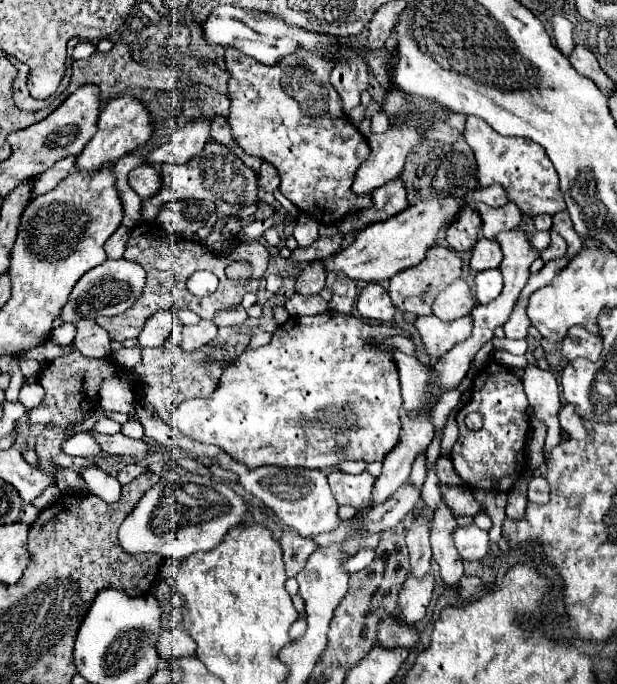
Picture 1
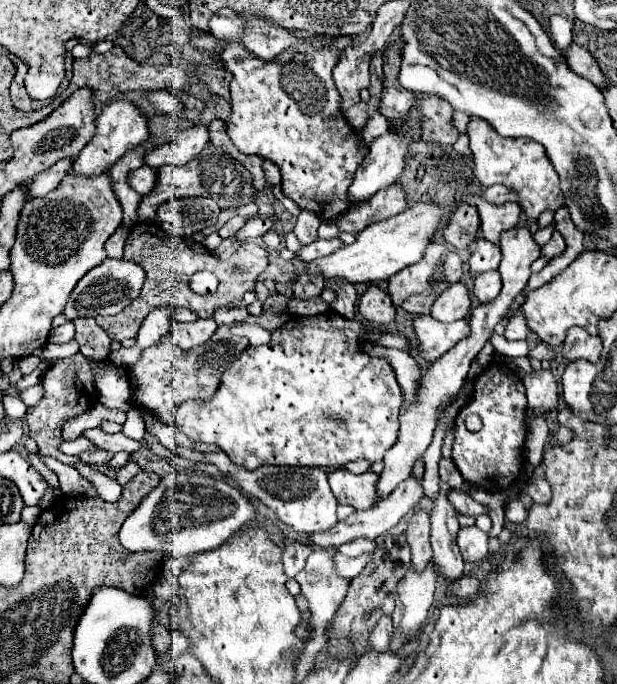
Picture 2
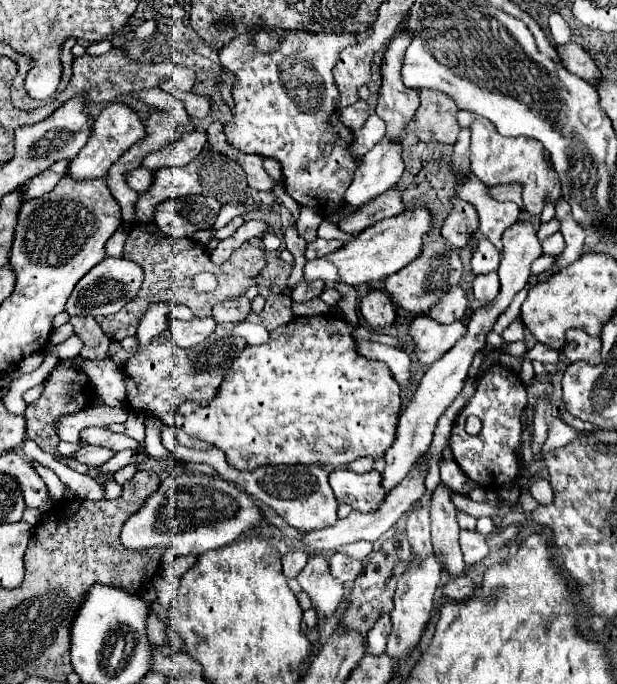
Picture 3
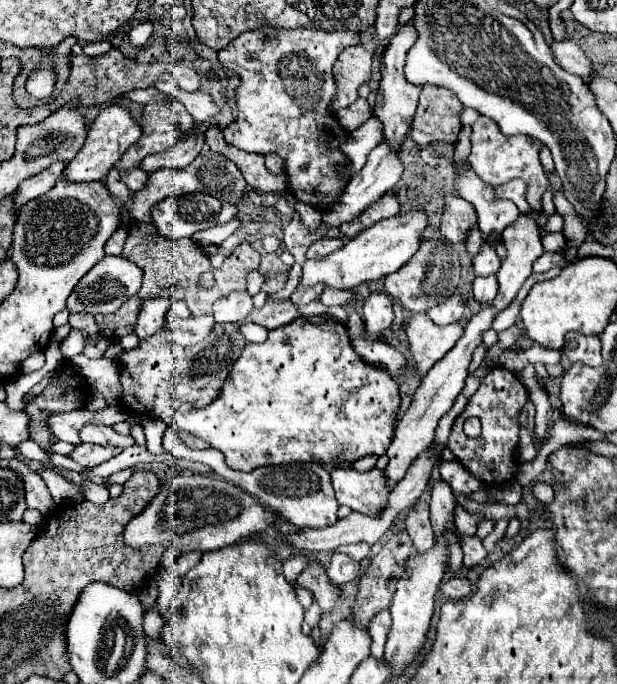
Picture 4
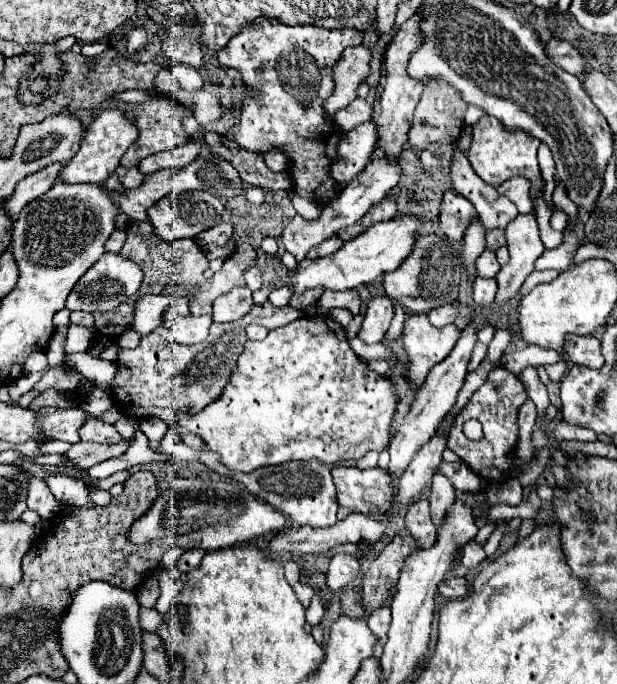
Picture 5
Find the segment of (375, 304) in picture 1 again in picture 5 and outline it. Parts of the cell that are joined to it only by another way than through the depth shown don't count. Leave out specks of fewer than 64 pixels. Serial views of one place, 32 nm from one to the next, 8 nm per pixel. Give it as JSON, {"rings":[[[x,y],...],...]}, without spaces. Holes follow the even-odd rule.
{"rings":[[[376,296],[368,302],[366,306],[366,314],[364,314],[364,320],[358,328],[358,338],[364,342],[364,344],[376,344],[376,342],[382,342],[388,326],[390,326],[390,320],[394,316],[394,308],[392,308],[392,302],[390,298],[386,296]]]}

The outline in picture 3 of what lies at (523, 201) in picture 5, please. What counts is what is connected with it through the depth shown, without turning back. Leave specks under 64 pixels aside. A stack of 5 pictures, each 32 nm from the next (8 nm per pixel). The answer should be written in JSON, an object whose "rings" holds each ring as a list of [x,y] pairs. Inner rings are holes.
{"rings":[[[512,182],[512,184],[504,184],[504,186],[492,186],[490,188],[490,194],[496,198],[496,200],[510,200],[510,202],[516,202],[520,210],[524,210],[524,202],[522,202],[522,186],[518,182]]]}

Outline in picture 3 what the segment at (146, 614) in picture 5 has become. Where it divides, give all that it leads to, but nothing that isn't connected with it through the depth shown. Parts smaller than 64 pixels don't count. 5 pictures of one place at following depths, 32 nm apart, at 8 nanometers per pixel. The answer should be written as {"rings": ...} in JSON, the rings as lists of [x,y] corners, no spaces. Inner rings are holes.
{"rings":[[[150,610],[148,620],[146,620],[146,632],[148,632],[148,640],[156,646],[168,646],[168,638],[166,638],[166,624]]]}

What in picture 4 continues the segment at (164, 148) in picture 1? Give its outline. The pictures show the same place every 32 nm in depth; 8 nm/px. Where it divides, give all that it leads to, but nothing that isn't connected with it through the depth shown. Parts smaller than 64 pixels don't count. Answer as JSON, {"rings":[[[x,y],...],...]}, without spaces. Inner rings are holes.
{"rings":[[[186,134],[186,140],[178,142],[176,146],[164,150],[164,152],[158,152],[158,154],[150,154],[148,158],[144,158],[140,162],[140,168],[148,174],[152,174],[160,168],[184,168],[200,154],[202,144],[204,144],[202,134]]]}

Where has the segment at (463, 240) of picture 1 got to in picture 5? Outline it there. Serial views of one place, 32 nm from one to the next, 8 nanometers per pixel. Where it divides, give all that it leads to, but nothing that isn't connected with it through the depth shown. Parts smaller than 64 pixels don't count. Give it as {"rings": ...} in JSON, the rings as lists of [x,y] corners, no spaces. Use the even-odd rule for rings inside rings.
{"rings":[[[448,190],[440,206],[440,232],[452,242],[460,242],[468,222],[472,222],[472,214],[476,214],[472,202],[468,202],[456,190]]]}

